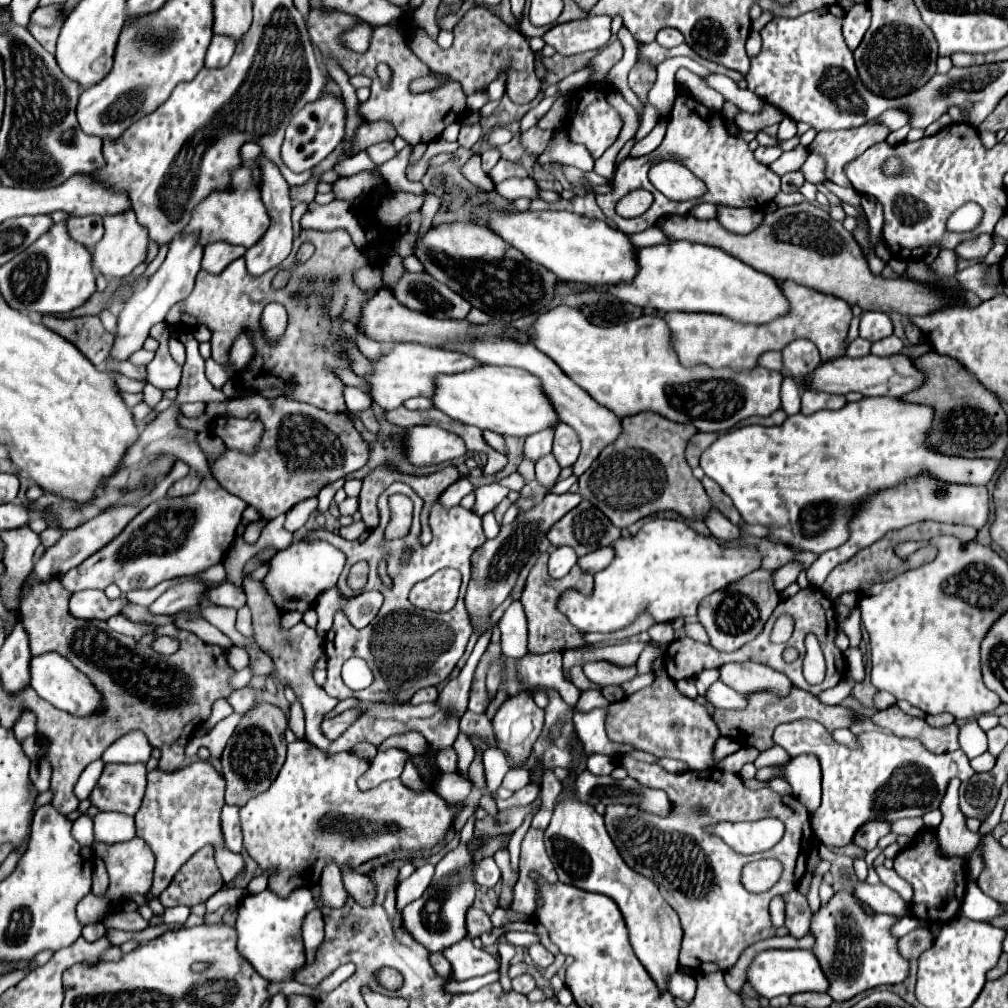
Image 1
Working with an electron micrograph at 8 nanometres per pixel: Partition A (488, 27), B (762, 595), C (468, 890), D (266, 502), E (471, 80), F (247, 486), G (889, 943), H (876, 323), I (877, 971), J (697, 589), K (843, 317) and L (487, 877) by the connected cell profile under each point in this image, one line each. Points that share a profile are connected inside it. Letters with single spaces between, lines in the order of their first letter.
A E
B
C
D F
G I
H
J
K
L

